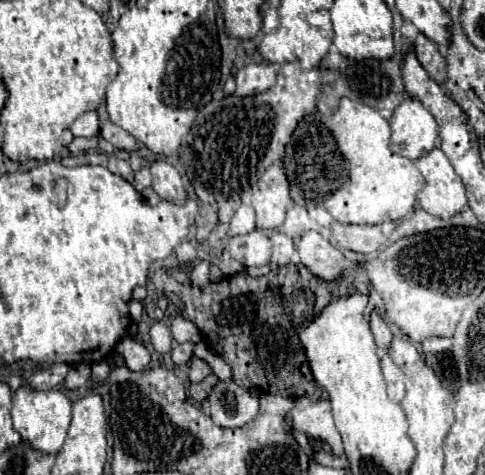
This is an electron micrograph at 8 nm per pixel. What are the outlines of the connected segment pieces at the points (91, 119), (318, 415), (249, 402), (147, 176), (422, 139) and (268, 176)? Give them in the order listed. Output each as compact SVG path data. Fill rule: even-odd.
M96 112L82 114L80 118L74 120L74 124L70 126L70 130L72 130L74 136L84 136L84 138L96 136L98 134L98 114Z
M306 396L296 398L296 400L294 400L294 408L292 408L292 410L288 412L288 416L286 416L286 424L290 424L292 428L304 432L304 434L310 436L310 438L322 438L322 440L326 440L326 442L332 446L332 452L334 452L336 456L340 456L340 458L344 456L342 440L340 440L340 434L338 434L338 430L336 430L336 426L334 426L332 408L330 408L330 402L328 402L328 400L316 400L316 402L312 402L312 400L306 398Z
M218 382L208 396L212 422L222 428L238 428L258 414L258 398L234 382Z
M144 167L135 173L133 186L137 191L142 191L146 186L151 186L152 175L150 173L149 167Z
M406 98L392 112L390 126L392 126L390 148L396 154L416 160L434 148L438 124L420 100Z
M276 162L258 180L258 190L252 200L252 208L256 210L256 228L258 230L278 228L284 222L288 202L290 194L286 170L282 168L282 162Z

